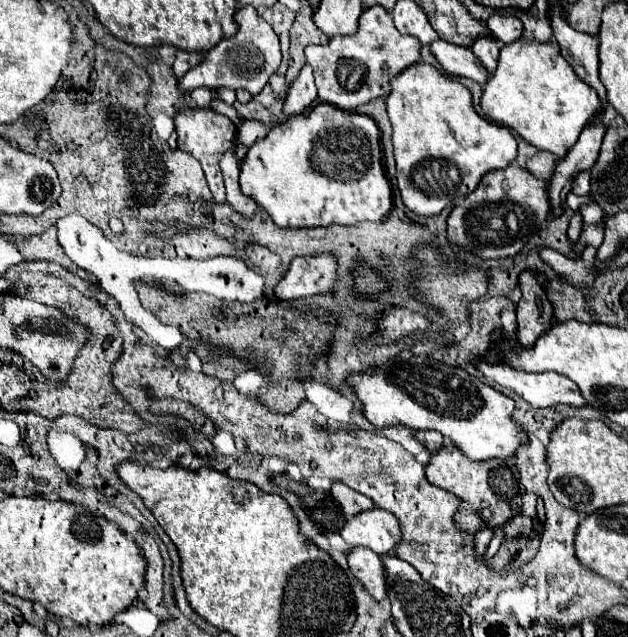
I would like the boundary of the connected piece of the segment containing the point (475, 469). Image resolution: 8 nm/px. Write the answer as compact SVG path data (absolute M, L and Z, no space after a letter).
M454 443L442 445L436 453L432 453L430 463L426 465L426 479L432 485L446 489L454 493L458 499L476 507L490 531L516 517L522 509L524 487L520 483L518 469L510 461L470 461L462 451L458 451Z

